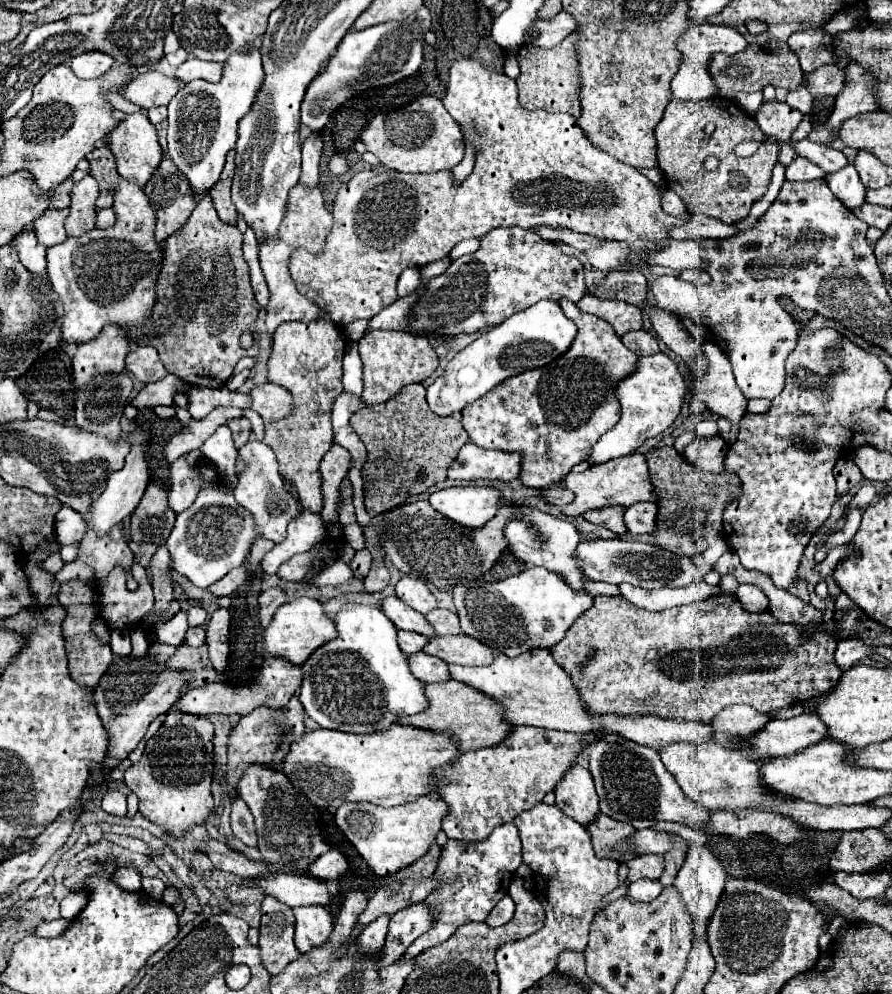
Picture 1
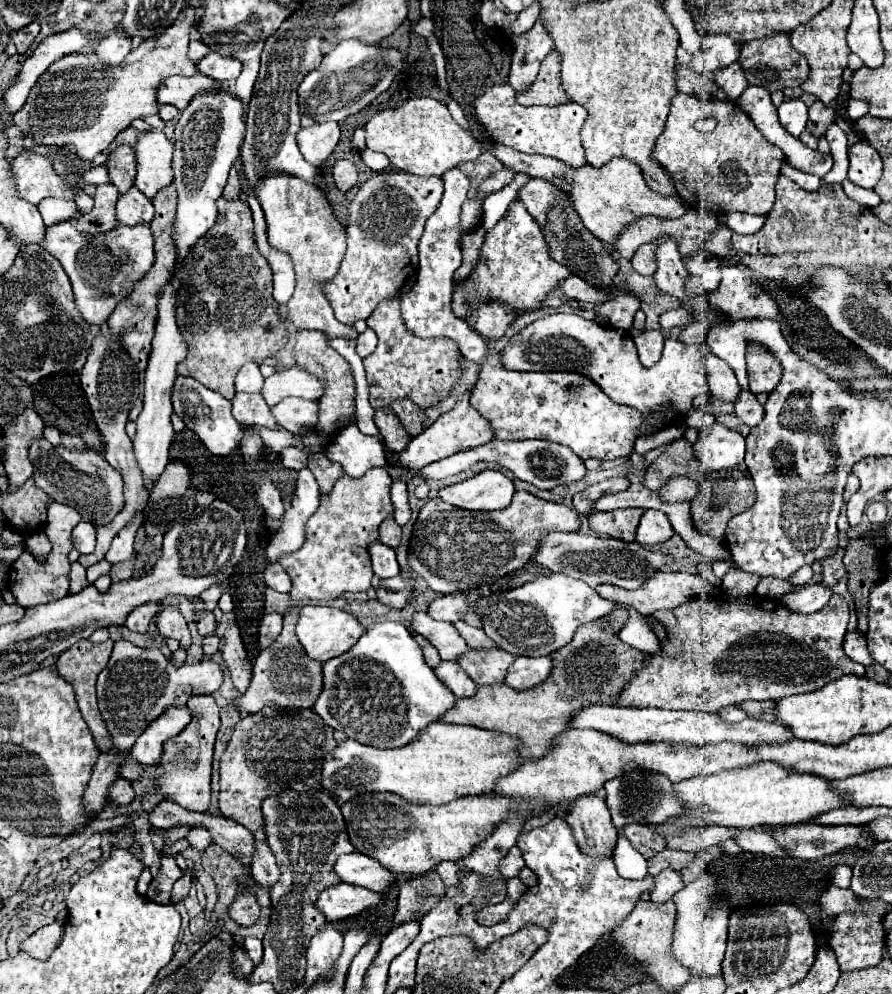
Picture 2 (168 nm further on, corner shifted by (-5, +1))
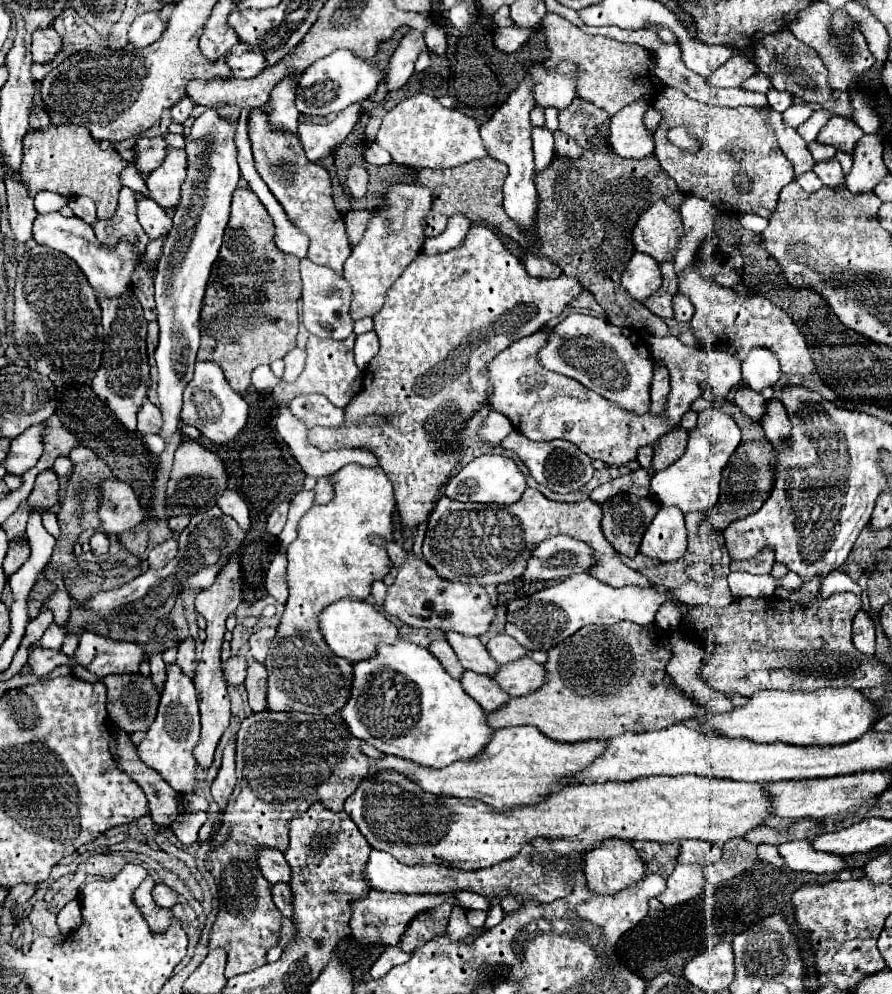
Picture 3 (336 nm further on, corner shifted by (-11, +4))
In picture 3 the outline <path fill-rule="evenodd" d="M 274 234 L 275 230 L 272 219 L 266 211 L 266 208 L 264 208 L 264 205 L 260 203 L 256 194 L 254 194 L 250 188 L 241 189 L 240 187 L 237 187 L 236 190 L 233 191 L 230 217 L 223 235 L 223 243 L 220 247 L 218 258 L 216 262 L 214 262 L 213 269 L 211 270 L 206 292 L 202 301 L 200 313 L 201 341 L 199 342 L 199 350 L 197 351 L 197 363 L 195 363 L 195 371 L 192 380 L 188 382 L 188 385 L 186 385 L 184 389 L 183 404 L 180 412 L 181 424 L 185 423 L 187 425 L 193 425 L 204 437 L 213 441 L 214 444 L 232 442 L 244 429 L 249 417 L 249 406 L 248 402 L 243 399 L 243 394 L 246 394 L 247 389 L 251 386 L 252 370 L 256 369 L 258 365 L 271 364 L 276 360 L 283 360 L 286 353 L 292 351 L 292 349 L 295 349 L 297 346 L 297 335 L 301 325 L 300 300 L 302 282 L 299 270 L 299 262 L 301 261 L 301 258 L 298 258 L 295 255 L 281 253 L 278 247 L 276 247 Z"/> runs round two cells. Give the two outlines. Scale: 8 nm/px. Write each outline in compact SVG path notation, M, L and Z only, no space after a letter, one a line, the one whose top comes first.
M237 187L223 243L202 301L197 361L218 365L226 382L240 396L251 386L253 369L283 360L297 346L301 325L301 258L281 253L274 234L272 219L256 194L250 188Z
M205 361L195 363L192 380L183 392L181 424L193 425L214 444L225 444L235 440L242 432L249 417L248 413L248 402L230 387L218 365Z

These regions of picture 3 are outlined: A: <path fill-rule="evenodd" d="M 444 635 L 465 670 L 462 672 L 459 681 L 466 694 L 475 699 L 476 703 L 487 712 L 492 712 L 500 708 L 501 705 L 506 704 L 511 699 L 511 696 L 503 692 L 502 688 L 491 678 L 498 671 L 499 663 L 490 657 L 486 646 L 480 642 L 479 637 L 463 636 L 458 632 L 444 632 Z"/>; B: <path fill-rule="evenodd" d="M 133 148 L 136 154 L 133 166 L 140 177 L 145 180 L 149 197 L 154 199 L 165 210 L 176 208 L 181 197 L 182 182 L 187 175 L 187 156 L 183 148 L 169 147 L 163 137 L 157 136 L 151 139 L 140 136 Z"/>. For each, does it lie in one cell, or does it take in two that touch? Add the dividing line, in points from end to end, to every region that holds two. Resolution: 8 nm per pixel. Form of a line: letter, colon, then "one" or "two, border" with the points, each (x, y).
A: two, border (465, 670), (469, 669), (490, 676)
B: two, border (168, 146), (163, 161), (145, 179)

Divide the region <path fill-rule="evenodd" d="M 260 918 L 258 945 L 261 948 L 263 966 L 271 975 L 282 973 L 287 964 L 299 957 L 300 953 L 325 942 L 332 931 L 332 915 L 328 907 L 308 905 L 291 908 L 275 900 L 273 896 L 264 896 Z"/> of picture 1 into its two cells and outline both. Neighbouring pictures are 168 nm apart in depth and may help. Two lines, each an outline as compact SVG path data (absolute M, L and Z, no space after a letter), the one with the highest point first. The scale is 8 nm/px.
M264 896L260 918L258 945L263 966L271 975L282 973L300 954L294 943L292 908L273 896Z
M321 905L297 906L292 908L294 943L300 953L311 950L329 937L332 931L332 915L328 907Z

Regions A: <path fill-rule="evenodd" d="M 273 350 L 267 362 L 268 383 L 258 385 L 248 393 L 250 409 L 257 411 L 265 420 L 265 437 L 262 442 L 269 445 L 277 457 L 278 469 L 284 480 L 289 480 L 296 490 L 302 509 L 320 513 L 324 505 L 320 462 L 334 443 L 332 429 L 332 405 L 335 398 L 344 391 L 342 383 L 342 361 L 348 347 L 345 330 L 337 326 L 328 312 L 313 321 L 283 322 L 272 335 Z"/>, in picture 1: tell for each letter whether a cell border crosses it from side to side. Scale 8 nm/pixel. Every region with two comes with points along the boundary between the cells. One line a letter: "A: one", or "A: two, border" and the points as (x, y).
A: two, border (268, 383), (278, 384), (286, 390), (291, 397), (291, 410), (275, 420), (265, 420)

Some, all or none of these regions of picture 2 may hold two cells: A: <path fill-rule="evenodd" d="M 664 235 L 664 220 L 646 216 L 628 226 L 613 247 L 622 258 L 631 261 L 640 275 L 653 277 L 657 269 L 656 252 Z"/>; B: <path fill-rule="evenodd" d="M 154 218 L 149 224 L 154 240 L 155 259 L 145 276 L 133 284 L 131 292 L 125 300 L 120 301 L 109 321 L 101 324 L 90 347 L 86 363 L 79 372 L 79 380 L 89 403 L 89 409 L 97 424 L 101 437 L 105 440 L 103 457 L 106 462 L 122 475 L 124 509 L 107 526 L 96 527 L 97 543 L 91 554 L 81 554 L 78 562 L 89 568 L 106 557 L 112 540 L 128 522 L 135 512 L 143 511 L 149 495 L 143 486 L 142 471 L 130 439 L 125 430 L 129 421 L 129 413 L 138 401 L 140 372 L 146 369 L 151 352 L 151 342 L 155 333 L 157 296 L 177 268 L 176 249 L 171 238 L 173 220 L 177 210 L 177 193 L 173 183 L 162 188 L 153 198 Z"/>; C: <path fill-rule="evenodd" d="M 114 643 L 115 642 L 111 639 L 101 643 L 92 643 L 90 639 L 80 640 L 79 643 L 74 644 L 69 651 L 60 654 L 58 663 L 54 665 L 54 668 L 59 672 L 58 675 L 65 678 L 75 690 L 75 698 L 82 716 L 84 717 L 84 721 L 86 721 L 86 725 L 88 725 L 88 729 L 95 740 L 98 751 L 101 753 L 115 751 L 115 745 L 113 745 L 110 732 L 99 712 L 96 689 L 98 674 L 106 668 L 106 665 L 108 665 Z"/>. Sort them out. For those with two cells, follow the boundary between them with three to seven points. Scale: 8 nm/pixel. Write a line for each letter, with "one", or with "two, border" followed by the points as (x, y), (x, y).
A: two, border (663, 236), (657, 236), (643, 243), (634, 252), (631, 260)
B: two, border (109, 321), (109, 326), (120, 336), (122, 345), (129, 353), (135, 365), (141, 370)
C: one

